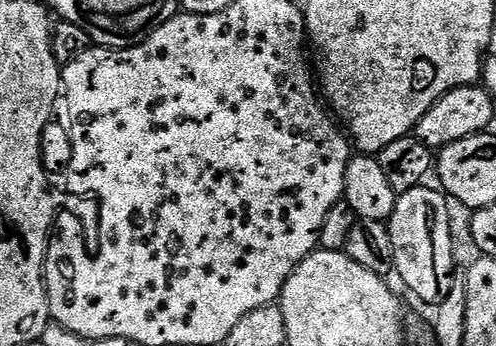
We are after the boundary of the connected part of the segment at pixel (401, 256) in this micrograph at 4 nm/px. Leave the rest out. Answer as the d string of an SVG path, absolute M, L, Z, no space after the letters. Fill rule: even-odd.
M430 185L413 187L398 195L398 200L394 206L388 220L388 226L392 233L392 245L396 249L396 261L394 271L402 278L402 283L418 299L423 299L426 303L437 305L443 303L452 293L456 282L454 276L454 227L450 224L450 207L452 203L441 190L433 191Z

